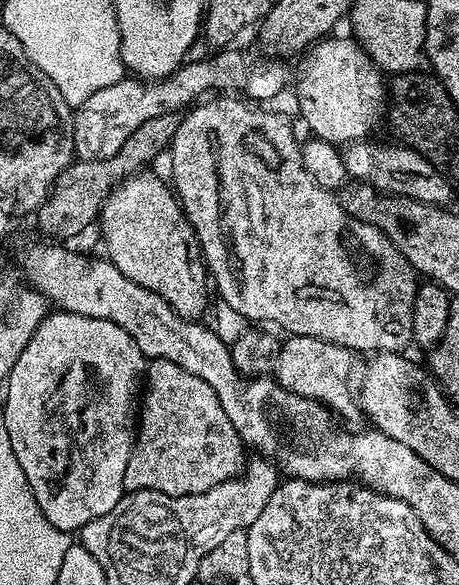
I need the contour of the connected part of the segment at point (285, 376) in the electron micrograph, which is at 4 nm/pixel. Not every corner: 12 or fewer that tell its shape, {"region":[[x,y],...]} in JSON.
{"region":[[291,334],[276,381],[335,415],[359,413],[355,351]]}

